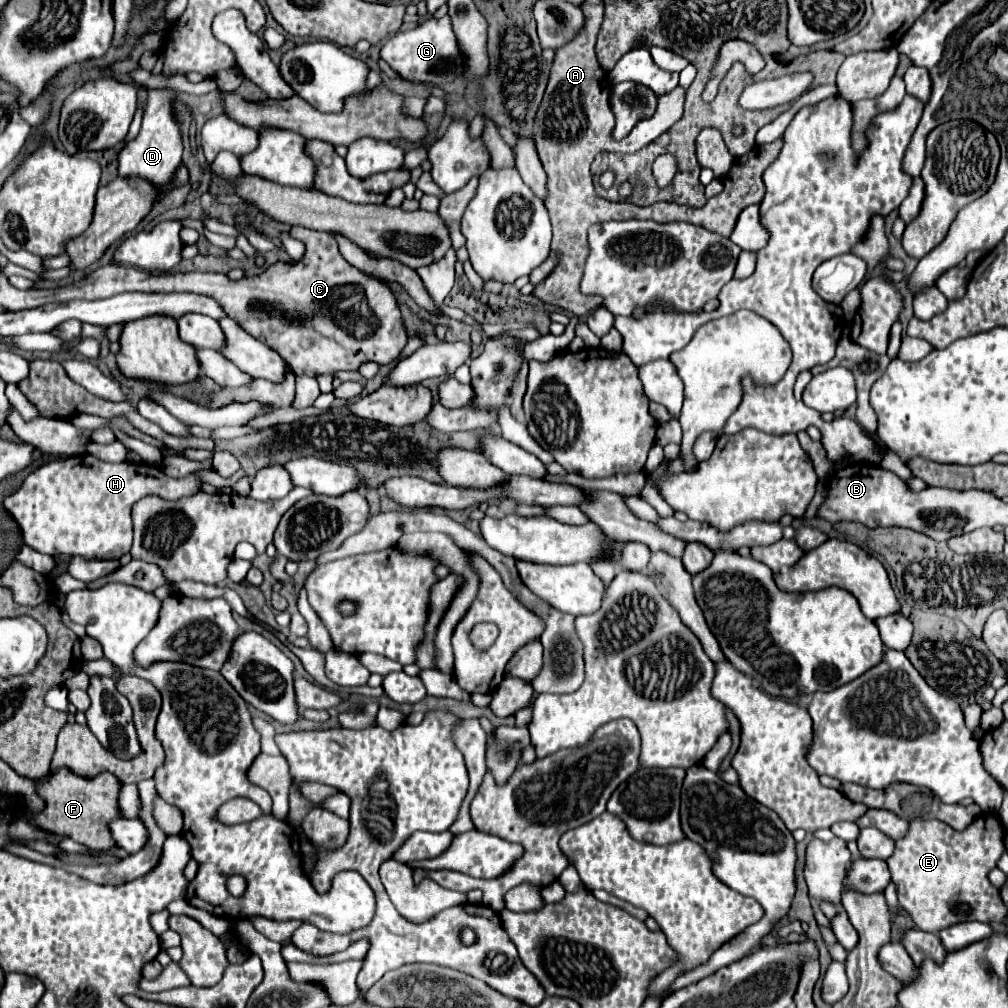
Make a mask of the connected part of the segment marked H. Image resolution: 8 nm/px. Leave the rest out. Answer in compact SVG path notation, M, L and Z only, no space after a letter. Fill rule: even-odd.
M90 454L58 458L32 472L24 484L4 500L4 508L24 534L24 544L48 556L120 558L132 548L130 508L148 494L176 500L200 490L200 480L192 474L168 478L150 464L120 462L108 464Z

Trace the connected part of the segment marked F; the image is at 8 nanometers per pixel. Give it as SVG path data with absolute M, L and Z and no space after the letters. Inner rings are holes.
M56 772L46 784L40 786L40 796L44 796L46 808L34 818L34 822L38 828L64 834L80 844L90 846L94 852L108 852L114 848L110 822L122 816L118 806L120 790L122 784L114 774L104 772L92 780L80 780L80 776L72 776L72 772Z

